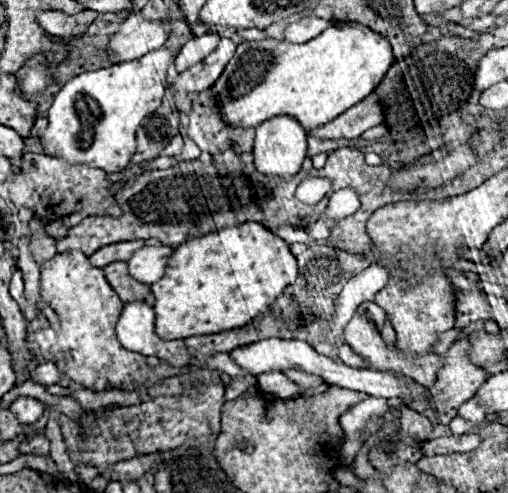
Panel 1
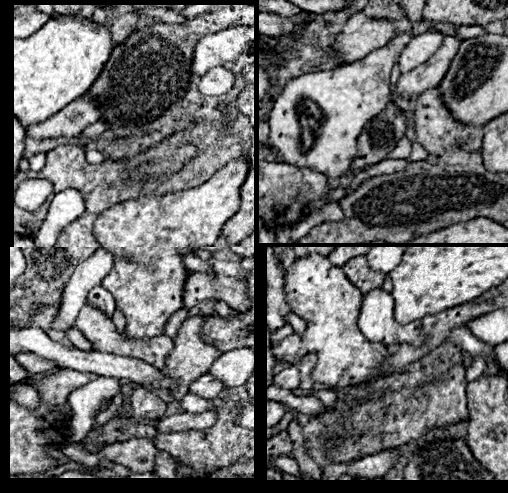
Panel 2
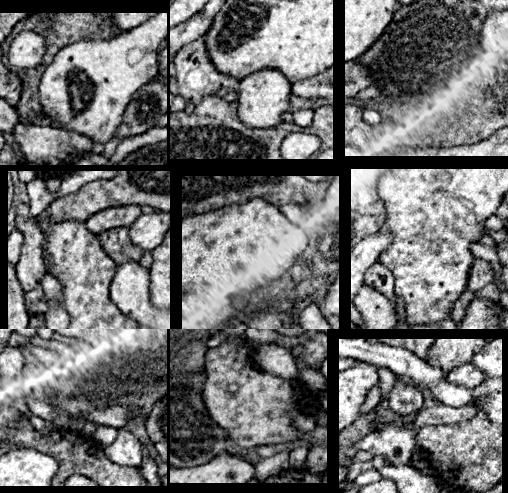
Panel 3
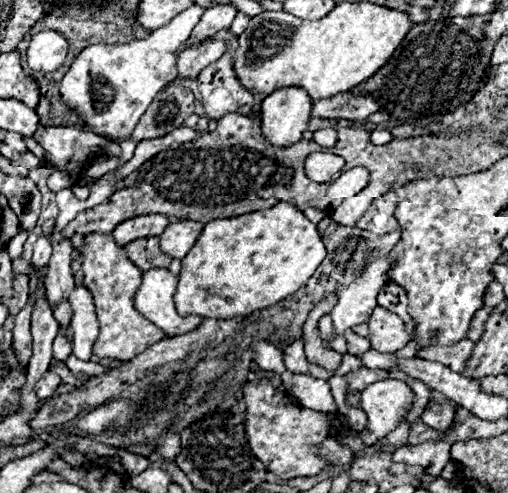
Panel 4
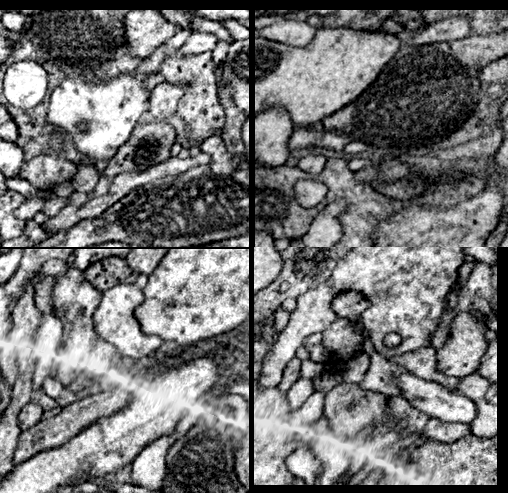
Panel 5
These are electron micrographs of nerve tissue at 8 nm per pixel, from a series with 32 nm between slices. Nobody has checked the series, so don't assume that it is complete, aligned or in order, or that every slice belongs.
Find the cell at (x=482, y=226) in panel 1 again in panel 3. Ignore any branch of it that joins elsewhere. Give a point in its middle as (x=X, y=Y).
(x=436, y=209)

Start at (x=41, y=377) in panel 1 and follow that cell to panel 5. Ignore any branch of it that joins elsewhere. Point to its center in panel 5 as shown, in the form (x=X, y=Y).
(x=43, y=366)

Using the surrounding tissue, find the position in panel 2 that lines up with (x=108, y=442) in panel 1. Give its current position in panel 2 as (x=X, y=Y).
(x=352, y=439)

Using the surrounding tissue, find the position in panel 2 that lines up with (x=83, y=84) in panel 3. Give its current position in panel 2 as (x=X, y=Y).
(x=314, y=115)

